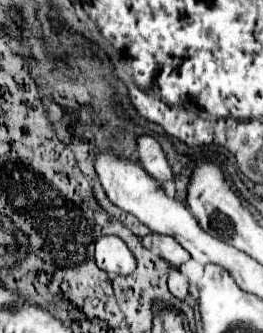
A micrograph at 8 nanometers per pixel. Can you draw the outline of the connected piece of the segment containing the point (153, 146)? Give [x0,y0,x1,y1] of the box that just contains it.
[138,136,174,184]

